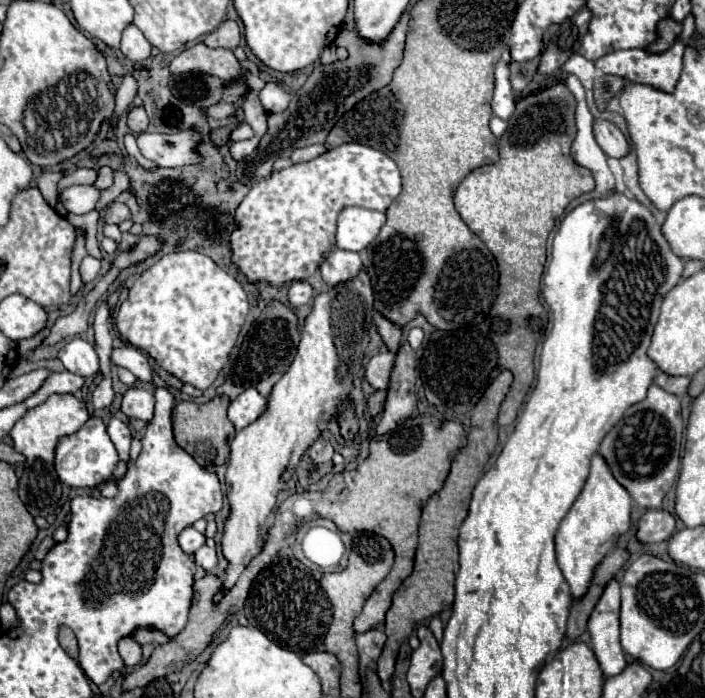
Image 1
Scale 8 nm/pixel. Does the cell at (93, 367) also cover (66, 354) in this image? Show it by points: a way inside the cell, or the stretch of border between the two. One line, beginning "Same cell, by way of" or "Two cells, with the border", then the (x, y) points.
Same cell, by way of (90, 370), (79, 358)

